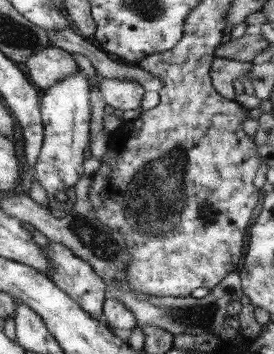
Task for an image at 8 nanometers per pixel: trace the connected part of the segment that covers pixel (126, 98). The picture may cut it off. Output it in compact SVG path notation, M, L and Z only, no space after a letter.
M106 77L100 78L99 90L108 106L123 111L138 108L145 92L144 88L133 80Z

